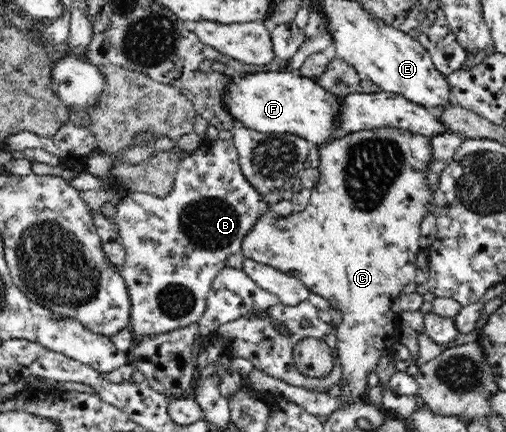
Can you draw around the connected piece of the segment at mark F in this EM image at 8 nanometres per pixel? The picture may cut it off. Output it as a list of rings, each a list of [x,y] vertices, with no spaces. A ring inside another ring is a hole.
[[[288,69],[246,74],[238,82],[226,84],[224,105],[237,125],[262,133],[295,134],[314,145],[327,145],[342,136],[341,98],[324,90],[314,79]]]

